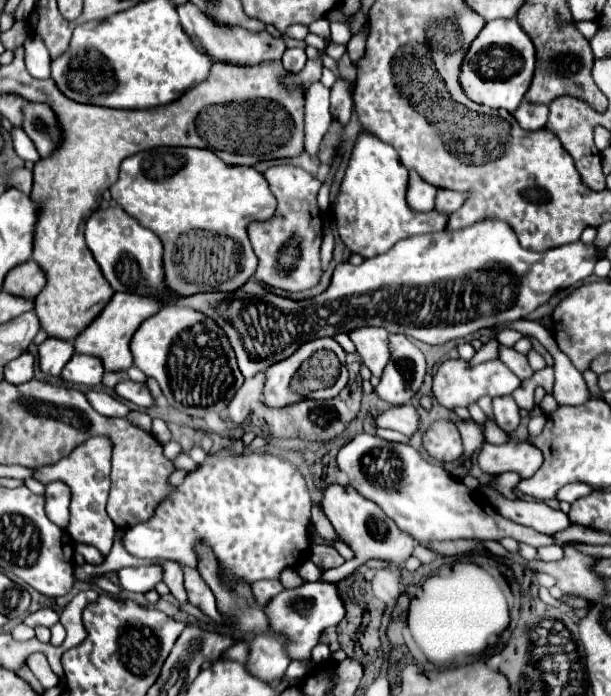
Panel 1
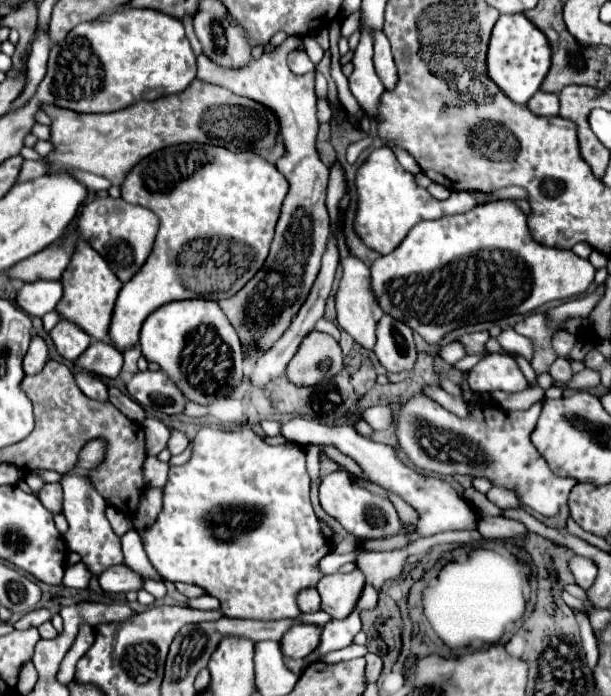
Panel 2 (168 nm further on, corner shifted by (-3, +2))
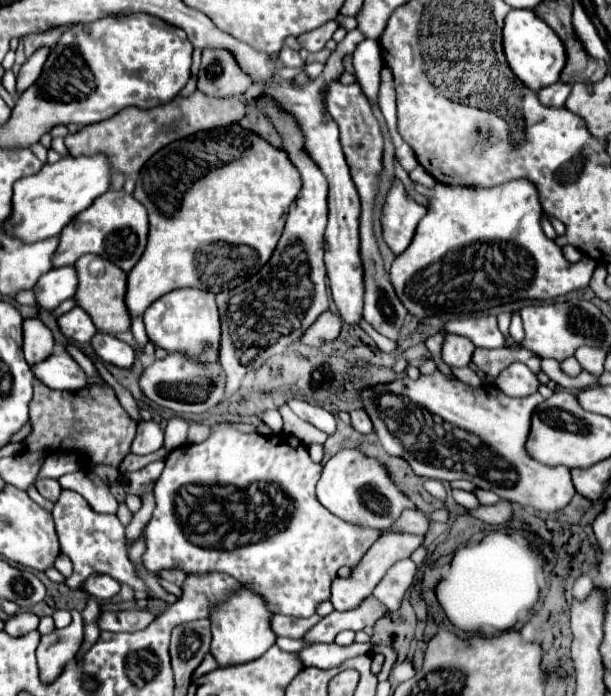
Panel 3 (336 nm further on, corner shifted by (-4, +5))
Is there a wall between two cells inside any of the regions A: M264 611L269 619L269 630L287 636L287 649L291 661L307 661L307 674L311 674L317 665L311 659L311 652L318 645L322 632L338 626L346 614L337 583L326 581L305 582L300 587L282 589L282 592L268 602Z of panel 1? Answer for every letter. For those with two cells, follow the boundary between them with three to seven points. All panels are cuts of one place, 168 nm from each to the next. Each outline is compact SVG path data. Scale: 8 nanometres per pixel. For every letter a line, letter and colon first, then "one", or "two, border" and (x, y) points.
A: one

